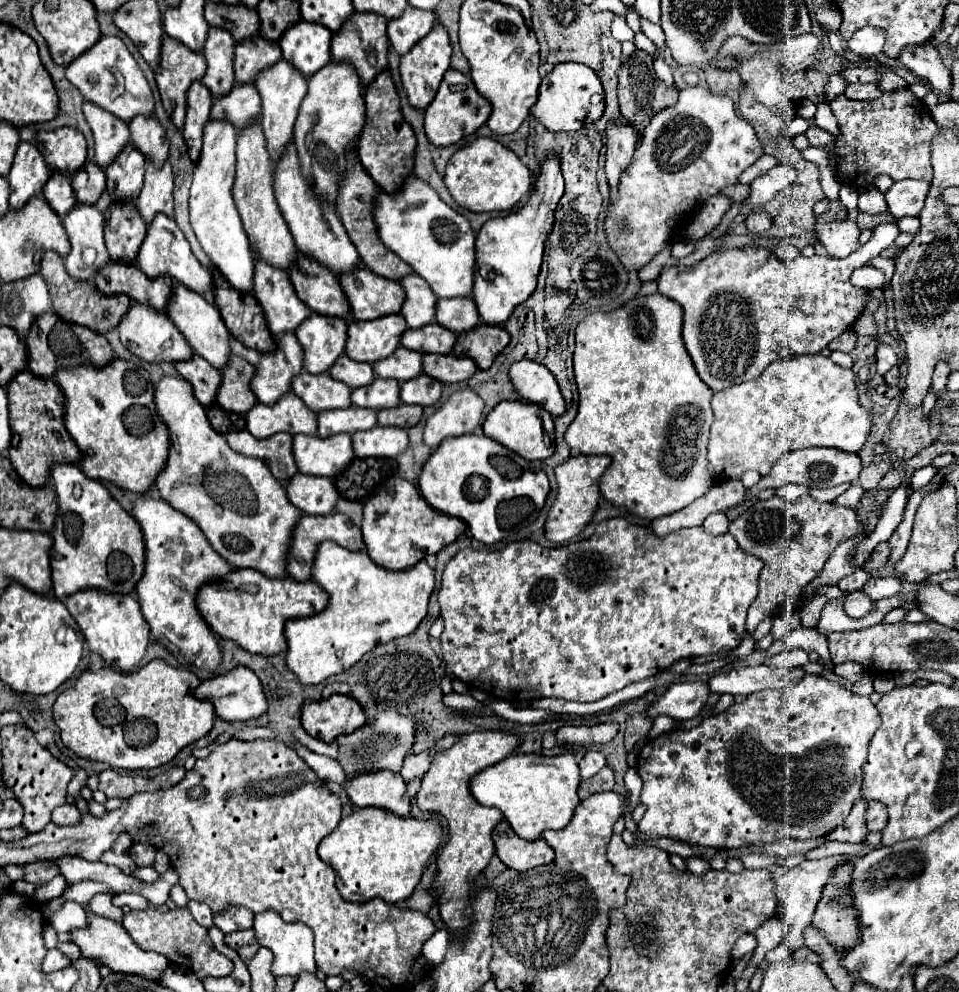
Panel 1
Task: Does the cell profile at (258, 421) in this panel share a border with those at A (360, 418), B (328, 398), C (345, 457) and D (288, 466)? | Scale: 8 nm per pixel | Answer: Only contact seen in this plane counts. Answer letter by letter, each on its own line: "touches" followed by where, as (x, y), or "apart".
A: touches (317, 423)
B: touches (304, 403)
C: touches (305, 434)
D: touches (267, 437)

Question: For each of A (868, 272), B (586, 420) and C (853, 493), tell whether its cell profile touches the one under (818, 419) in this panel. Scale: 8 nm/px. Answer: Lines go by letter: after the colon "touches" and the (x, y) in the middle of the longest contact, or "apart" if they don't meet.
A: apart
B: touches (708, 438)
C: apart

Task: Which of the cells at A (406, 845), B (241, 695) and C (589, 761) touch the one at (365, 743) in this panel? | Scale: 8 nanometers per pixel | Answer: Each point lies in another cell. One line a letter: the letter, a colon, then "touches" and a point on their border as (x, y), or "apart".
A: apart
B: apart
C: apart

